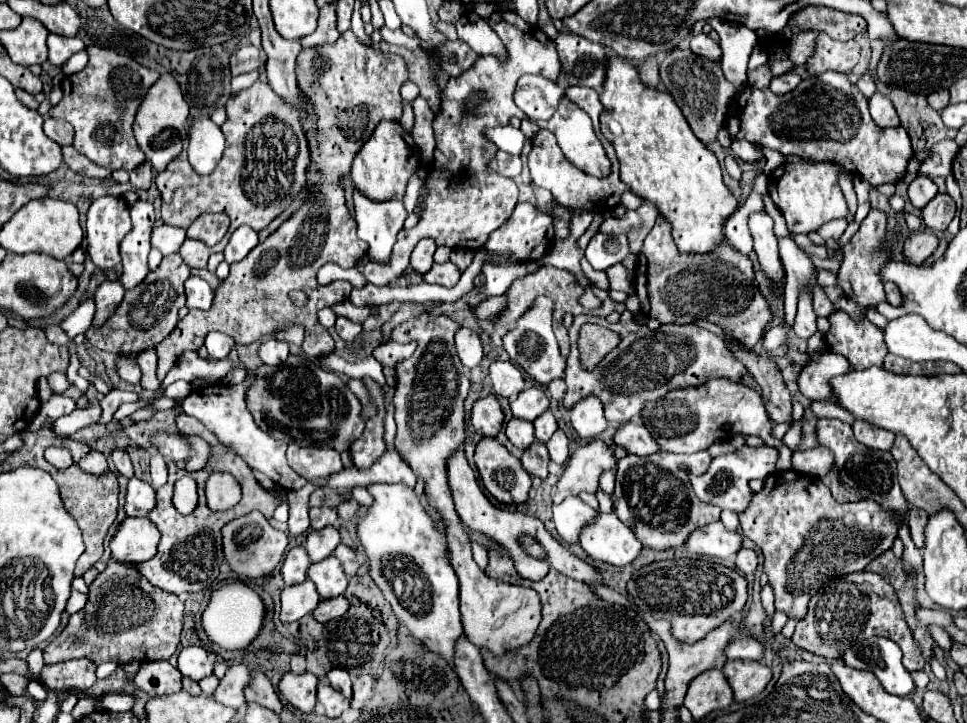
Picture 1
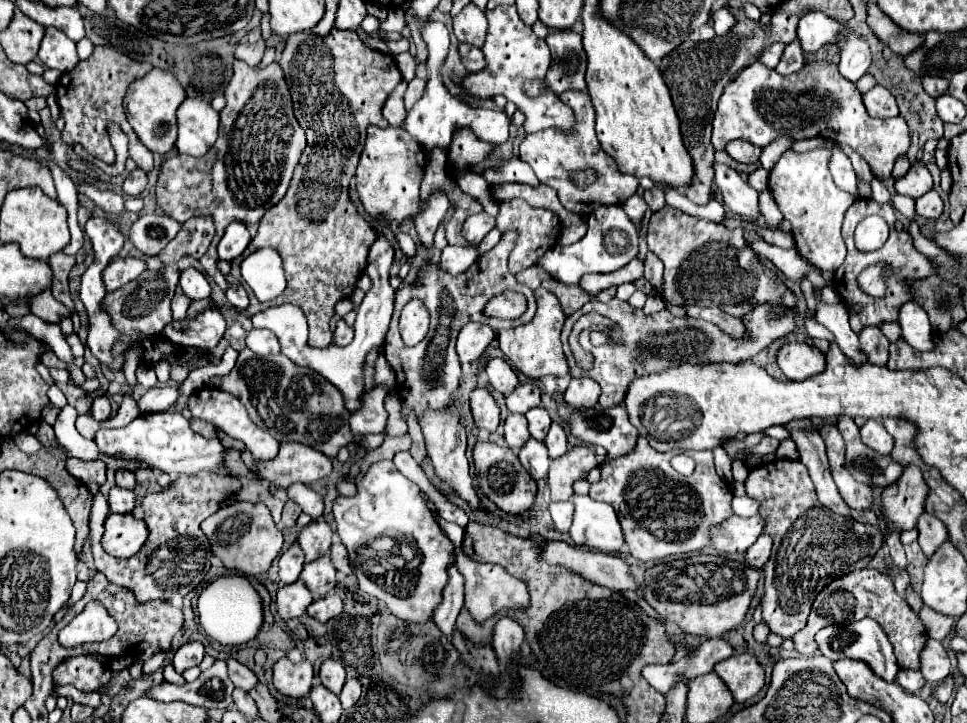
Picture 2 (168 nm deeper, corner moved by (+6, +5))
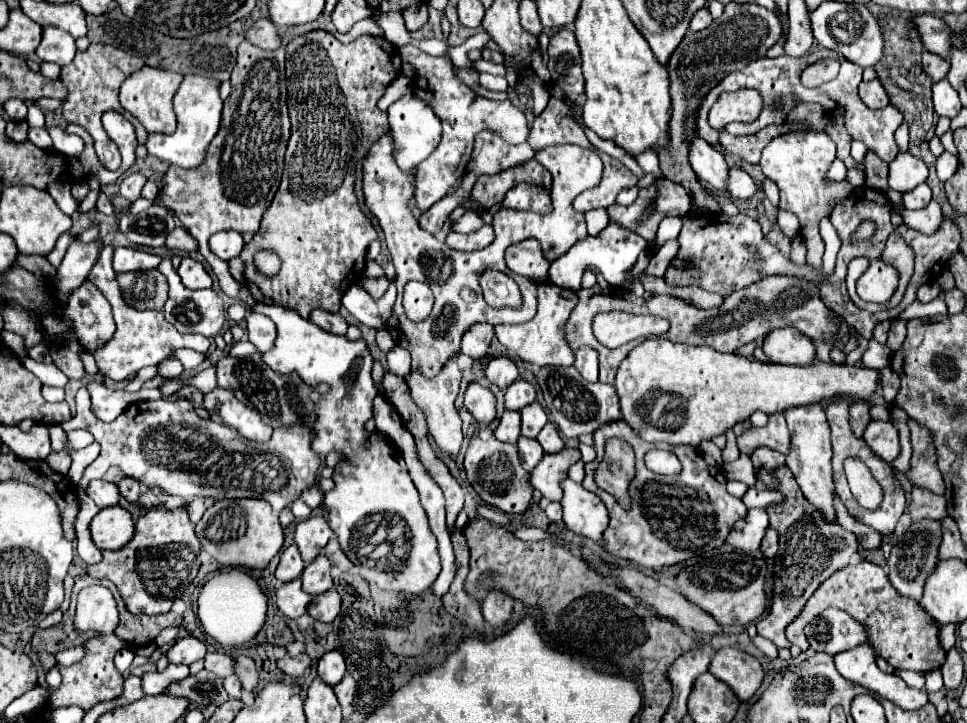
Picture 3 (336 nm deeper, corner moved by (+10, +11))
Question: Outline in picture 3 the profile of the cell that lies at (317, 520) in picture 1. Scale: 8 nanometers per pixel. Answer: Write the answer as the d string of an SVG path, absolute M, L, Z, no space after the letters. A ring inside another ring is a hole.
M311 486L311 488L303 490L299 498L301 498L309 508L317 508L317 506L319 506L319 502L322 502L323 494L322 492L319 492L319 488L317 488L317 486Z

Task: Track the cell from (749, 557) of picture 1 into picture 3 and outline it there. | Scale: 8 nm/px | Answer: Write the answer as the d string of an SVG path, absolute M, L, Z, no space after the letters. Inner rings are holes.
M767 528L765 538L761 540L761 554L765 558L773 558L777 554L777 548L779 548L779 536L773 528Z

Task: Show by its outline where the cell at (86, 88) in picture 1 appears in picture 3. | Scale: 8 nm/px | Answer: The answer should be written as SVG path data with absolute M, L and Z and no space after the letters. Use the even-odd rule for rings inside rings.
M91 44L85 52L77 52L77 56L75 56L75 60L71 64L67 64L67 66L61 68L61 82L67 88L67 98L63 102L63 118L67 122L83 126L91 134L91 138L95 142L95 152L97 152L99 160L103 162L103 166L107 170L117 170L119 168L121 154L119 154L117 146L111 142L111 138L105 134L105 130L101 126L101 114L105 110L115 110L115 112L123 114L135 126L139 144L145 144L145 140L147 140L147 132L141 126L141 122L135 116L131 116L127 110L123 110L121 104L119 104L119 98L117 98L121 82L127 76L131 76L133 72L141 70L143 66L145 66L145 62L139 56L123 52L123 50L115 48L115 46Z

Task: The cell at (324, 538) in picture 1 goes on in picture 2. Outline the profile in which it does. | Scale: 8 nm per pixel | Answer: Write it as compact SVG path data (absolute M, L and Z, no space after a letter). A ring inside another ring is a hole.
M313 520L301 530L297 542L305 552L305 560L313 562L329 552L331 538L333 538L333 530L329 528L329 524L325 520Z

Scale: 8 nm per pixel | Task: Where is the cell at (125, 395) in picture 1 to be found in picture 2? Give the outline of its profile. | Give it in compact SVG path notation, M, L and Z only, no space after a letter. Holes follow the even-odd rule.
M180 286L177 287L175 295L171 301L172 320L183 320L192 300L188 298Z

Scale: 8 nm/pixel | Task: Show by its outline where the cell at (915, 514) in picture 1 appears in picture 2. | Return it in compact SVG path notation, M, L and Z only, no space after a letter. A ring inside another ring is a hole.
M927 512L919 516L917 528L919 528L919 546L927 558L931 558L937 552L937 548L949 540L949 532L945 530L945 524Z

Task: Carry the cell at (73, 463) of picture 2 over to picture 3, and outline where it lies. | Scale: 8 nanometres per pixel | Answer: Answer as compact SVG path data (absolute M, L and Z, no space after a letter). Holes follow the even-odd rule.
M61 450L61 452L51 452L51 454L47 456L47 464L49 464L55 472L59 472L59 474L67 474L67 472L69 472L69 466L71 466L71 458L69 458L69 454L67 454L65 450Z

